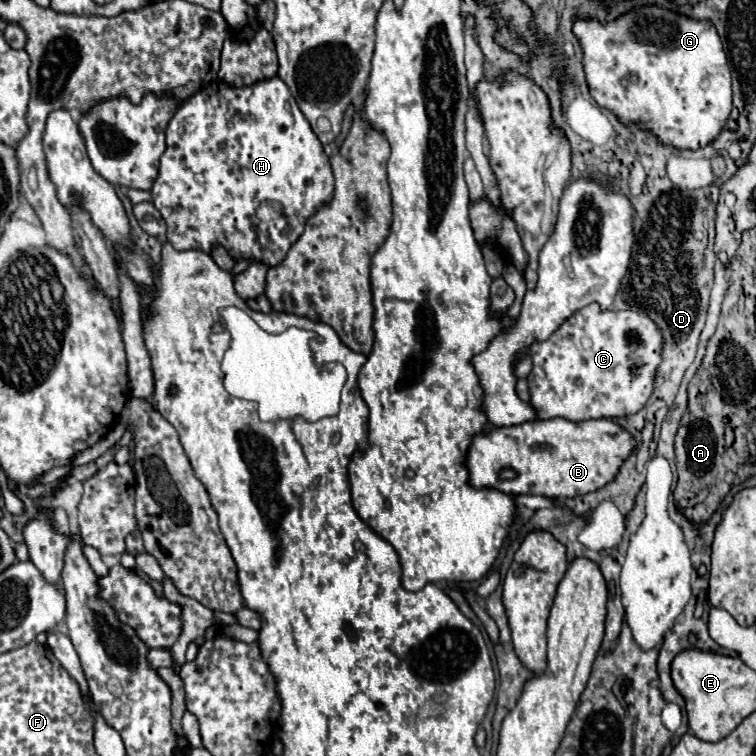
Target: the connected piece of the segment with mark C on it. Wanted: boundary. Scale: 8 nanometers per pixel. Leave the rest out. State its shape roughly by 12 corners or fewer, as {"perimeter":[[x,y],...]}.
{"perimeter":[[578,311],[534,343],[538,419],[612,419],[652,395],[660,331]]}

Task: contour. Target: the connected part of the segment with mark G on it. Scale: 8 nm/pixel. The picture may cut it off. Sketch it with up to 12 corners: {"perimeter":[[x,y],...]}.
{"perimeter":[[648,5],[574,23],[590,95],[664,145],[732,109],[712,23]]}

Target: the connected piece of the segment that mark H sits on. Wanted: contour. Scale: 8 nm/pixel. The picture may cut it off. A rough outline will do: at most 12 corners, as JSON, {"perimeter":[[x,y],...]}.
{"perimeter":[[210,83],[150,193],[180,251],[274,267],[332,199],[288,85]]}

